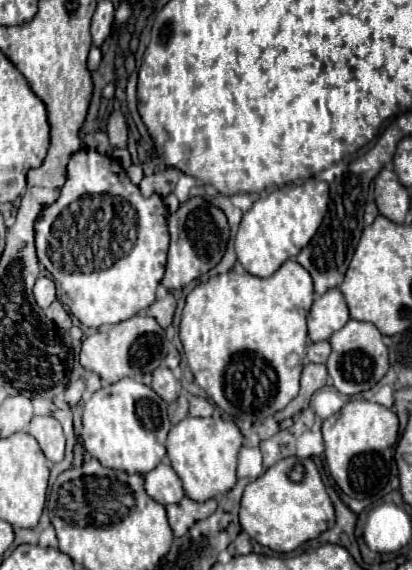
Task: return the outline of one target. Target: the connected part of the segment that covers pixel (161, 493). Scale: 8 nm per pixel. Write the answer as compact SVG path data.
M161 462L149 474L145 474L145 490L153 500L157 500L163 506L175 504L185 496L181 478L167 462Z

